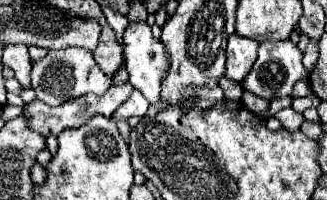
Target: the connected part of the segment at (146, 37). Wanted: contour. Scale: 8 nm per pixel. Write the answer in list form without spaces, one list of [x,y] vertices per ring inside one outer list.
[[[145,20],[127,24],[123,32],[123,54],[131,86],[141,90],[151,104],[159,102],[159,84],[163,84],[163,72],[167,72],[167,50],[163,48],[163,42],[153,36],[151,26]]]

